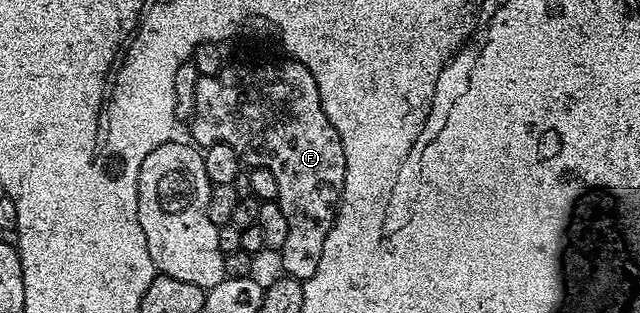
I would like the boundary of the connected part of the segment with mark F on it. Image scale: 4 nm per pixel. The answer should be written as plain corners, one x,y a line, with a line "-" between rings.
282,58
279,64
266,64
263,68
230,68
223,67
217,76
199,76
196,86
196,98
194,99
194,115
188,121
190,127
189,139
198,146
209,146
212,144
227,144
236,150
236,154
242,159
243,165
253,166
255,168
267,168
276,174
276,186
278,187
278,199
276,203
280,210
284,210
284,218
288,218
288,238
280,250
282,256
282,269
285,275
291,276
293,280
307,280
316,274
316,266
320,266
320,254
324,254
324,242
328,234
334,228
334,218
338,215
338,206
342,199
344,190
344,178
346,177
346,163
344,162
344,146
340,142
340,133
336,126
324,114
324,106
320,102
320,90
316,86
316,78
302,63
293,58

